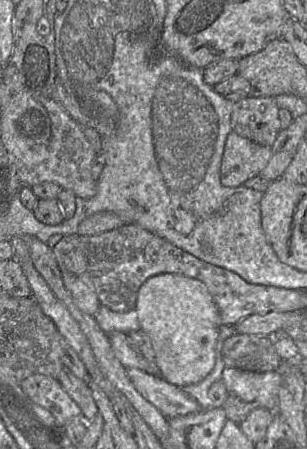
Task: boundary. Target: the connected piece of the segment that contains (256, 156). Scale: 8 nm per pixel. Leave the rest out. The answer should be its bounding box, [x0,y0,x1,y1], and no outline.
[220,131,271,187]

